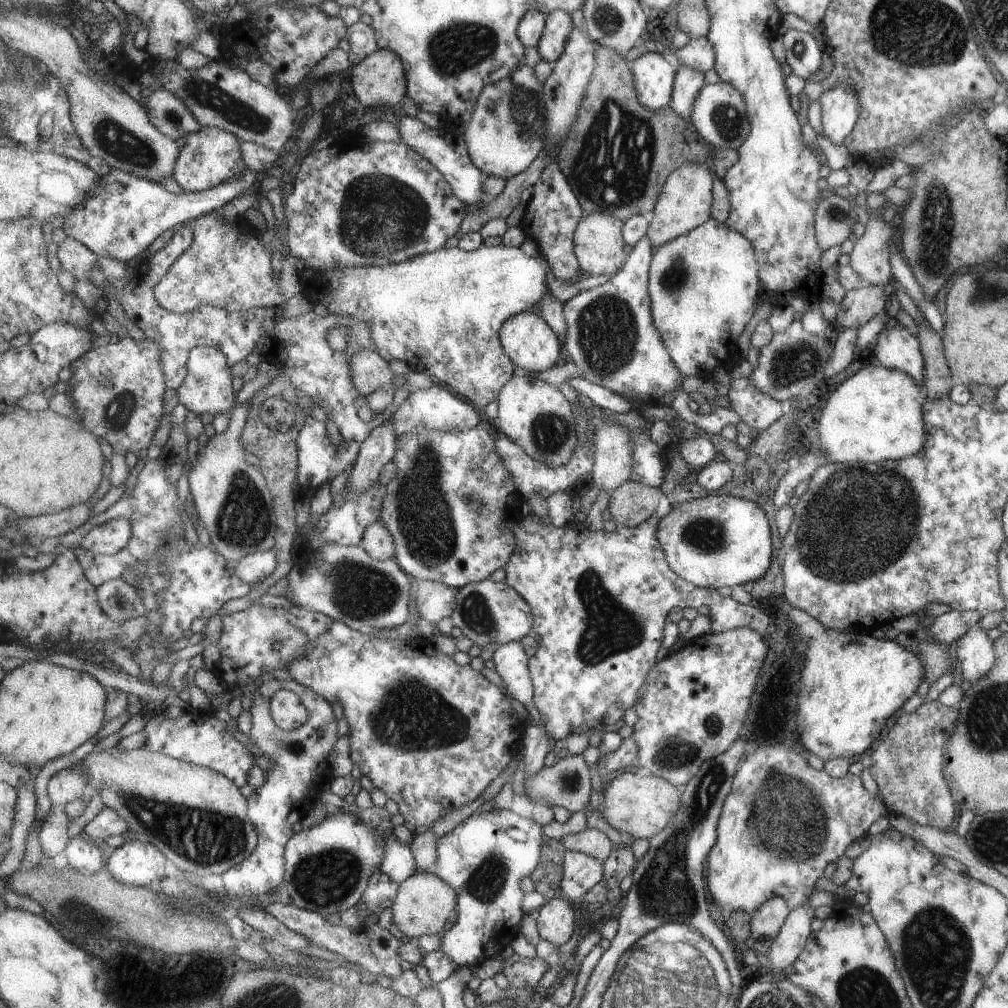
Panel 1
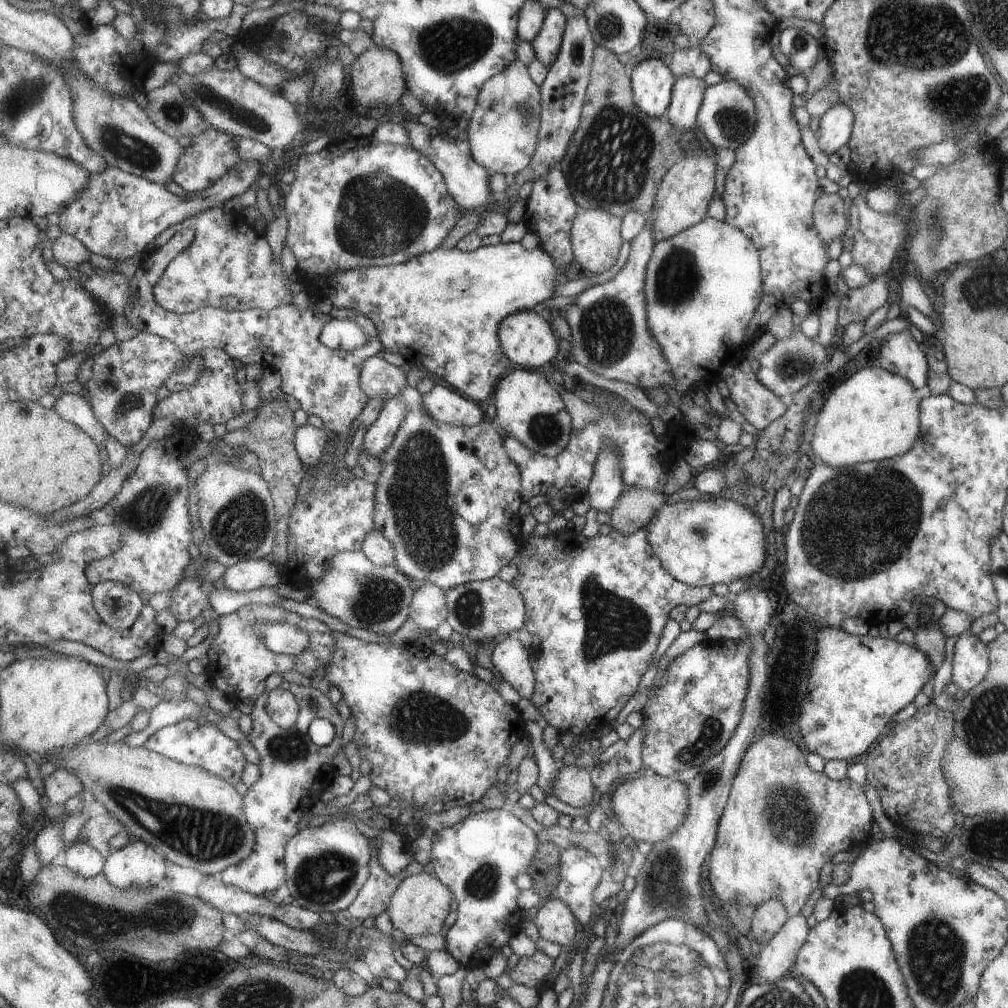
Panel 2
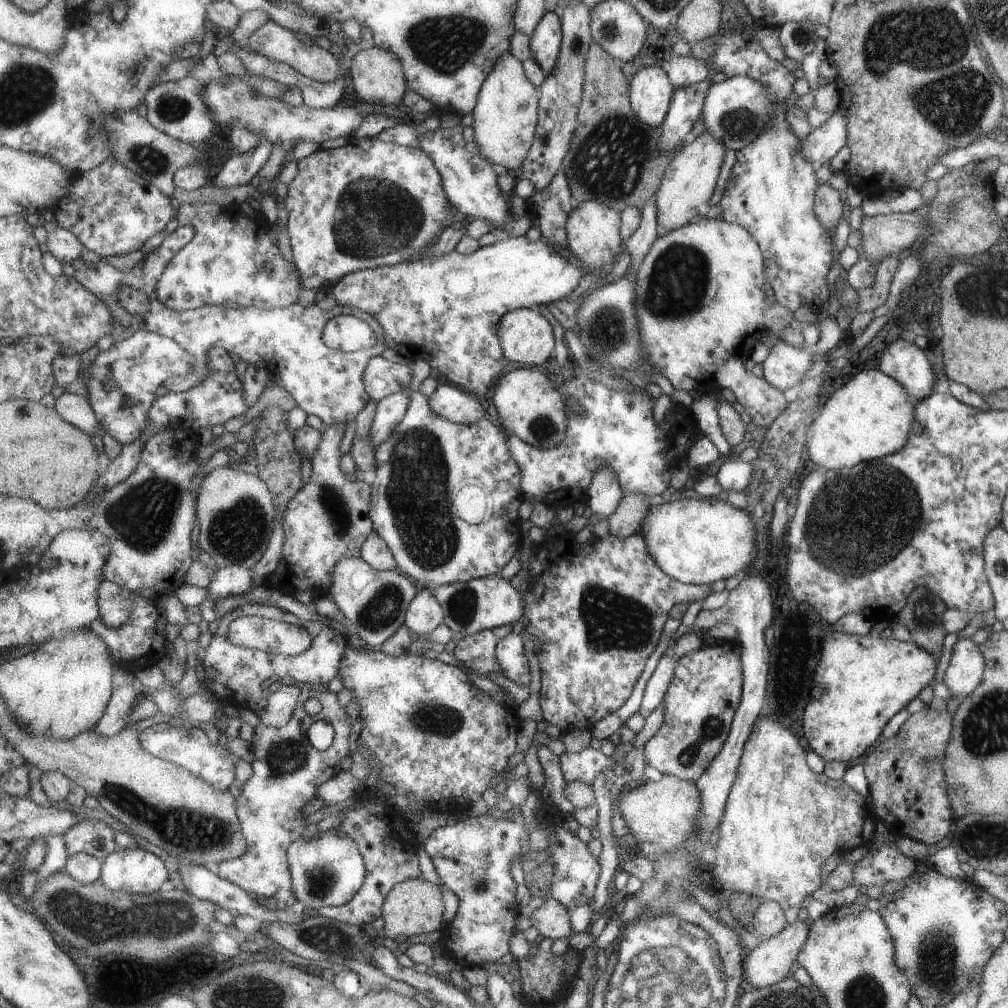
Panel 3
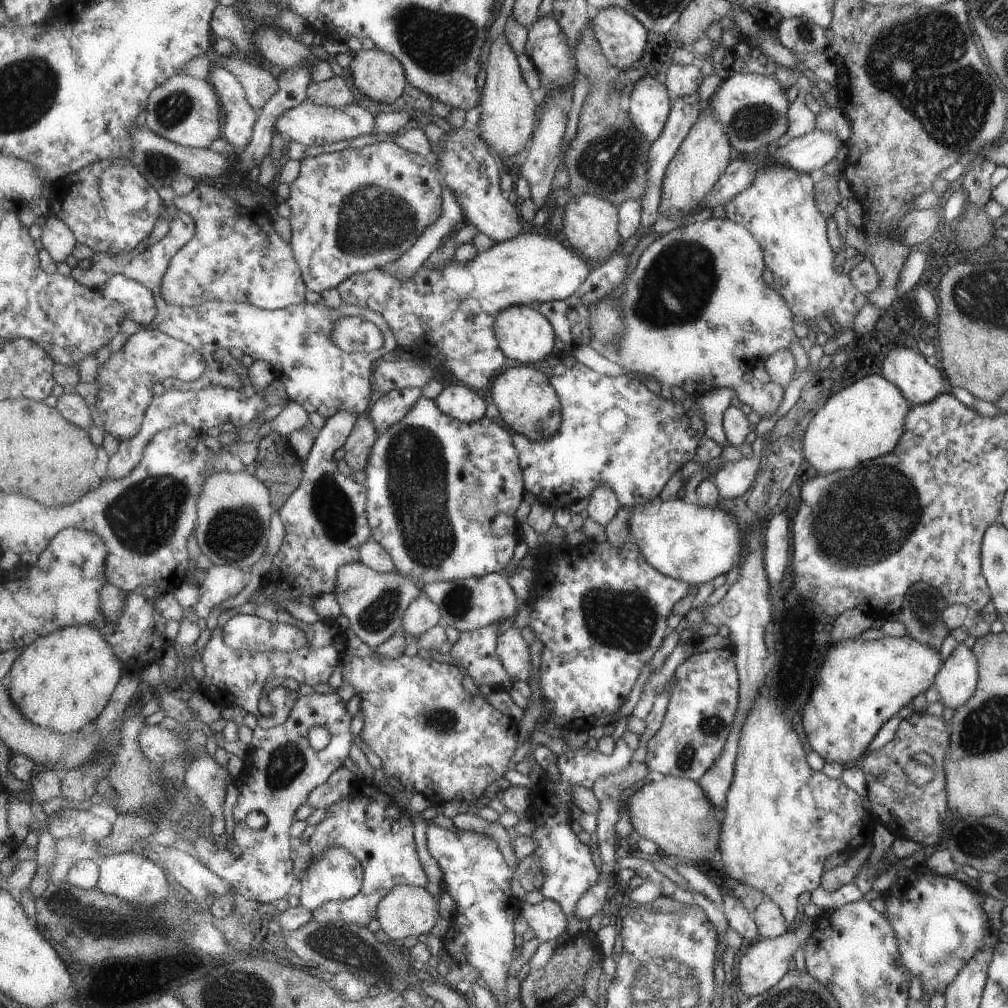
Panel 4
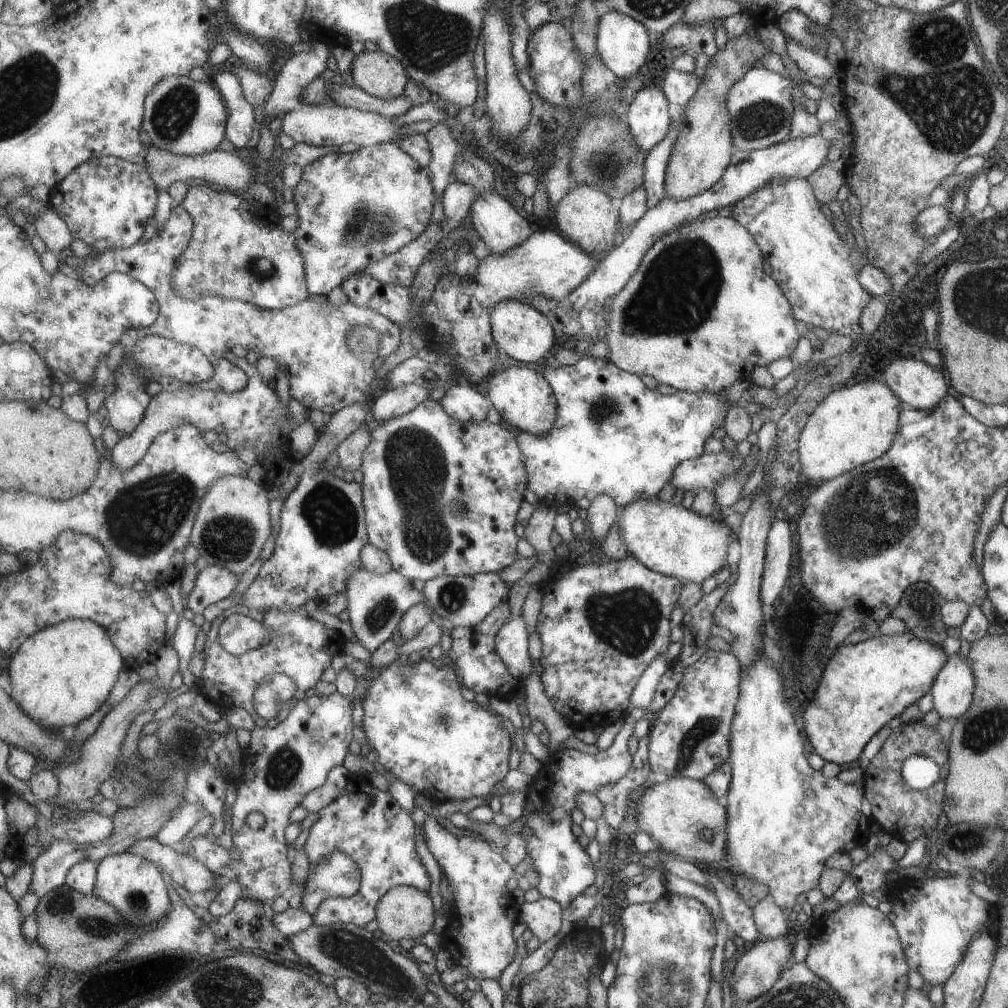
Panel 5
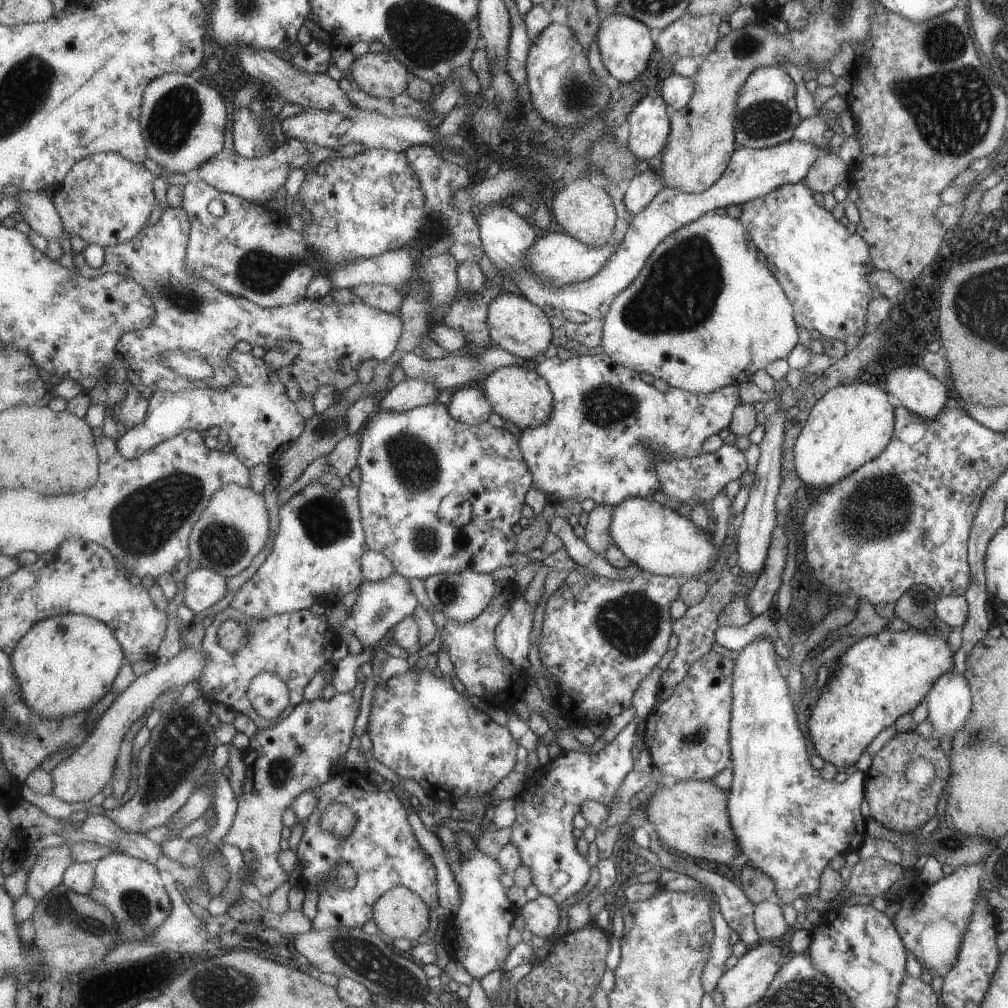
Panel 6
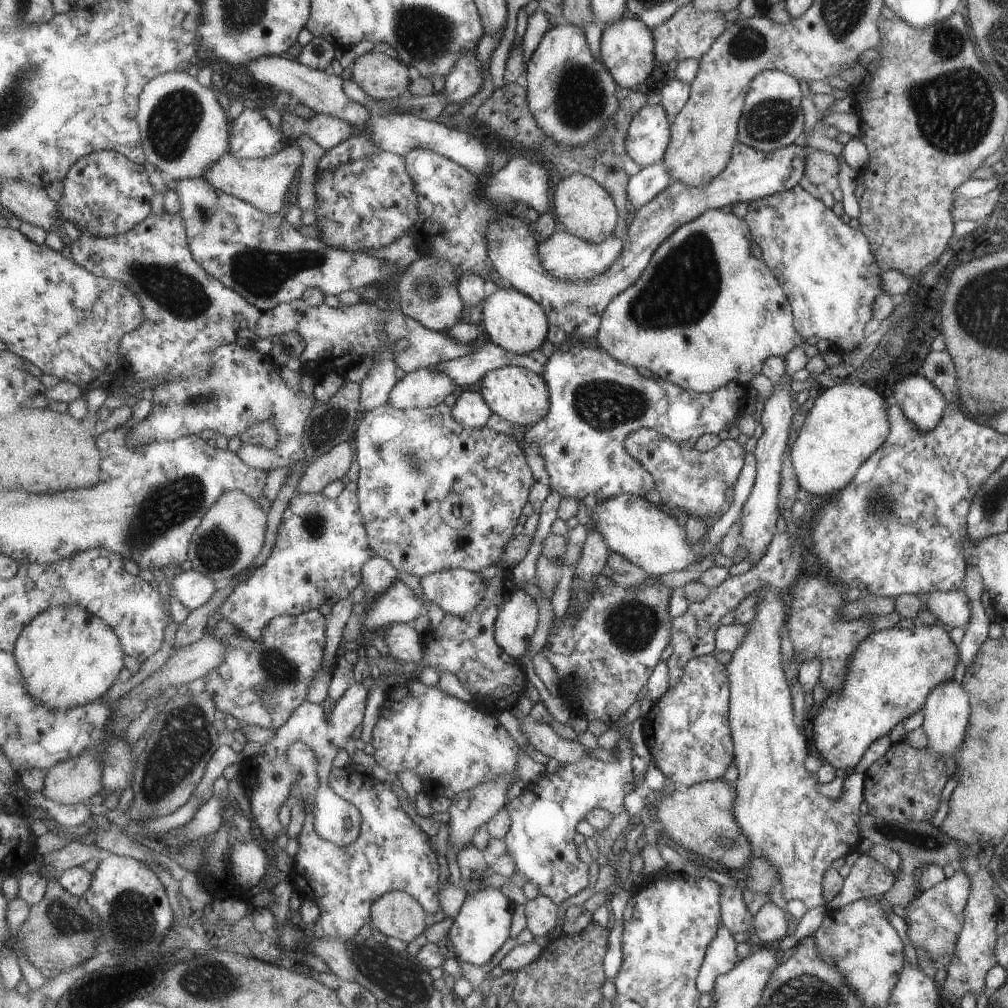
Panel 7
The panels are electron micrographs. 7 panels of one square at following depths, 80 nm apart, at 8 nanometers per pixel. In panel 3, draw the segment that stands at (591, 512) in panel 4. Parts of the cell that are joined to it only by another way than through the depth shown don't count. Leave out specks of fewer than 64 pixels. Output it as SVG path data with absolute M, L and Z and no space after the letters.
M601 466L589 488L587 506L601 519L608 519L618 510L623 498L624 492L617 474L609 466Z

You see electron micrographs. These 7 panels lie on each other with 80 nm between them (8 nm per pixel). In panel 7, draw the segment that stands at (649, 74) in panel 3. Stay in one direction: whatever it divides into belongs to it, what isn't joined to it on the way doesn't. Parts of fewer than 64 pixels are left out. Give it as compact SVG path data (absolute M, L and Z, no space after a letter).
M646 104L637 112L626 138L626 152L633 166L639 169L663 161L672 141L672 123L662 104Z

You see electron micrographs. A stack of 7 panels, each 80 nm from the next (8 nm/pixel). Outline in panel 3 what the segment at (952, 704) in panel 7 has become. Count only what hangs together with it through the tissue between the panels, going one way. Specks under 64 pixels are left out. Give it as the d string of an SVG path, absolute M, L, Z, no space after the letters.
M970 638L958 639L953 646L941 682L950 691L951 697L961 700L980 685L984 669L980 648L973 644Z

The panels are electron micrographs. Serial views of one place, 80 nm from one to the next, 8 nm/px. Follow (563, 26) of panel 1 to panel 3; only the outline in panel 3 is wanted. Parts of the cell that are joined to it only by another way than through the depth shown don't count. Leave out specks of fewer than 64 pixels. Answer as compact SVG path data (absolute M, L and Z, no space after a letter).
M549 11L530 37L531 57L547 77L553 74L553 70L557 70L561 48L563 48L561 18L557 12Z

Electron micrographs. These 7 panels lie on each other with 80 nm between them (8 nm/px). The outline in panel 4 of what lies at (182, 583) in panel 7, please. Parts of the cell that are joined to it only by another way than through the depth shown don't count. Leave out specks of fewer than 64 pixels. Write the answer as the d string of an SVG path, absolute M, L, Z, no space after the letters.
M211 565L199 585L201 600L192 606L198 618L209 618L211 610L221 602L237 596L249 580L248 570L231 565Z

